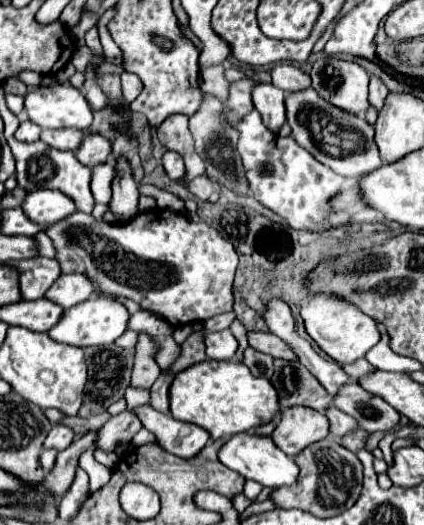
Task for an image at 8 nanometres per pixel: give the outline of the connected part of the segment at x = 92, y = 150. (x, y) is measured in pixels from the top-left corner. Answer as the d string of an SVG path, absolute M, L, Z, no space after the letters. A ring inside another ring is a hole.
M86 133L86 137L82 139L82 143L80 143L78 151L76 151L76 157L78 157L78 161L82 165L92 169L92 167L104 163L108 159L110 151L112 151L112 145L110 145L110 141L106 137Z

